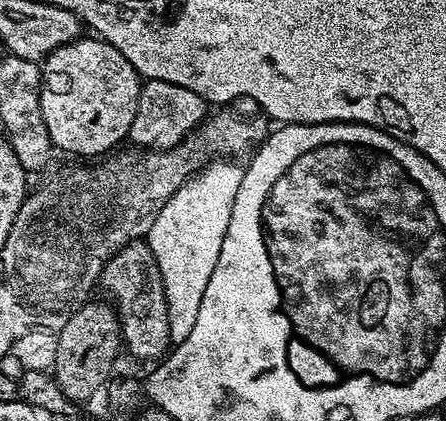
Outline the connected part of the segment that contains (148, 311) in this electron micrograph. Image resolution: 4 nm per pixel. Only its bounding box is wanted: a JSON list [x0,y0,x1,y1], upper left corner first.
[99,241,170,359]

